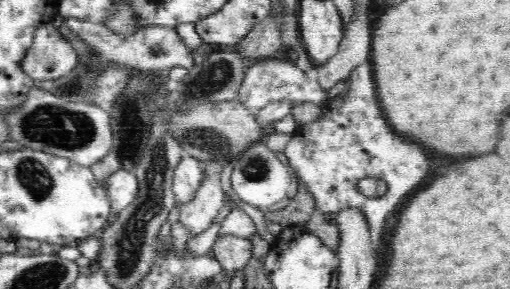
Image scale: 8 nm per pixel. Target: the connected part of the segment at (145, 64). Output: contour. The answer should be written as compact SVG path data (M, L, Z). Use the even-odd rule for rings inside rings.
M65 18L64 23L75 35L81 37L87 46L95 49L101 58L105 58L109 62L123 63L131 70L143 72L148 70L168 71L176 66L190 69L194 65L193 55L173 28L149 26L149 28L138 30L132 36L123 37L104 26L104 23L87 22L77 18Z

